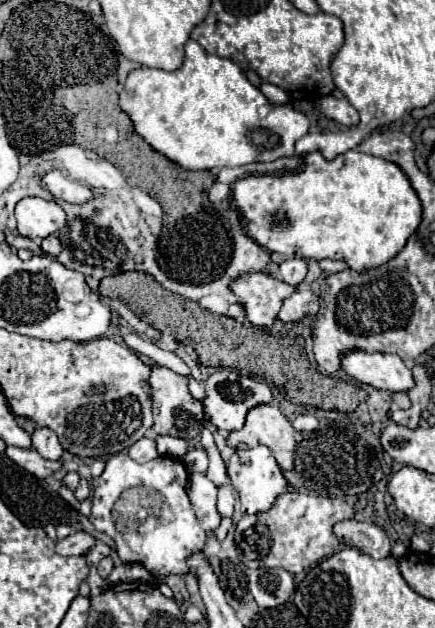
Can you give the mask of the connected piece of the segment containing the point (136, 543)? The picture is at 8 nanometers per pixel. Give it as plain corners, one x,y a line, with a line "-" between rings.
120,451
106,461
104,473
92,479
90,523
96,527
96,531
102,531
116,541
116,553
124,563
138,563
154,577
164,577
172,573
184,577
190,573
188,557
192,553
202,553
206,545
206,531
200,527
186,495
188,477
188,469
176,457
156,457
140,465
132,461
126,451

